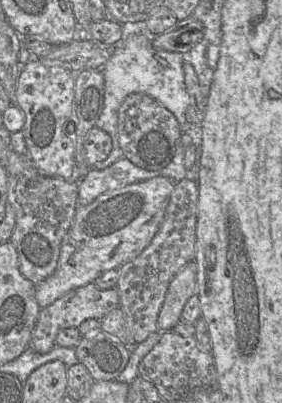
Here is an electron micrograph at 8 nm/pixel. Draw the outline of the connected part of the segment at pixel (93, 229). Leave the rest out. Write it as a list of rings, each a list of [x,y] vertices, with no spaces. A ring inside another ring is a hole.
[[[155,176],[104,193],[88,205],[78,206],[71,226],[63,238],[54,273],[36,286],[36,300],[40,308],[49,306],[73,289],[94,282],[103,272],[120,268],[139,256],[156,235],[175,185],[176,183],[167,177]]]

